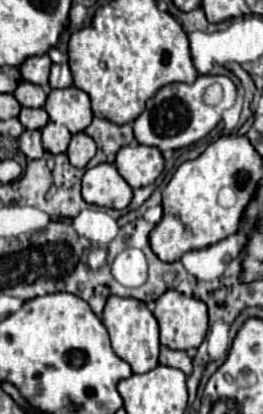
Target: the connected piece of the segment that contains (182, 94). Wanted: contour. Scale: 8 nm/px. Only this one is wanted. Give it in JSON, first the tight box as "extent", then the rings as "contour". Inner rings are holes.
{"extent":[133,76,237,152],"contour":[[[199,76],[193,84],[181,84],[179,82],[179,84],[163,86],[155,94],[153,100],[147,100],[147,108],[133,122],[135,140],[139,144],[157,146],[161,152],[191,146],[193,142],[205,138],[221,122],[223,112],[229,110],[235,104],[235,98],[237,98],[235,84],[233,84],[233,80],[229,76]],[[211,84],[221,84],[223,86],[223,98],[221,98],[221,102],[217,106],[209,106],[203,100],[203,94]]]}

